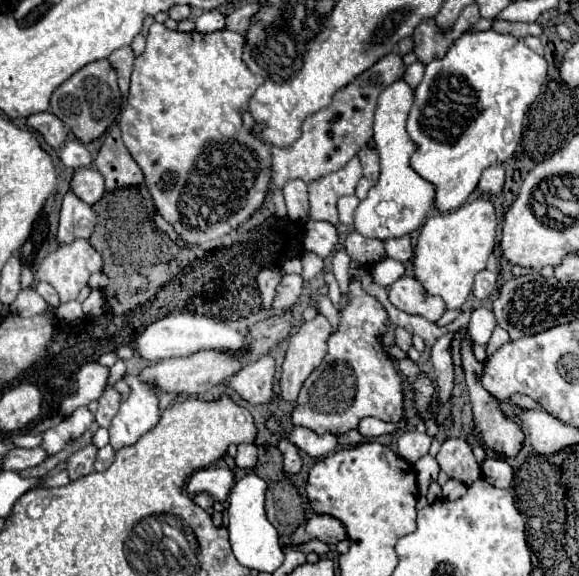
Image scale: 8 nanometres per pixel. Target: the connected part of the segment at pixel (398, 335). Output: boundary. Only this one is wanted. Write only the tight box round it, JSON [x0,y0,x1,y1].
[395,327,411,351]

